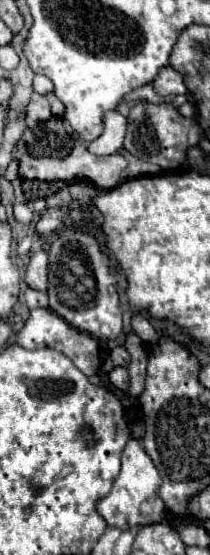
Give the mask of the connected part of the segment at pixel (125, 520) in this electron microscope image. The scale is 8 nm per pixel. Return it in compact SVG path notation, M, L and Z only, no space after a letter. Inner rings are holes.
M129 440L125 444L125 448L123 448L121 472L115 478L111 492L97 502L97 512L105 518L105 522L109 526L115 526L119 530L129 530L131 526L145 526L145 524L151 524L151 522L165 522L167 508L165 508L163 500L157 494L159 486L161 486L161 476L159 476L157 468L153 466L151 458L139 446L137 440ZM143 504L151 506L151 514L143 514L141 512Z

